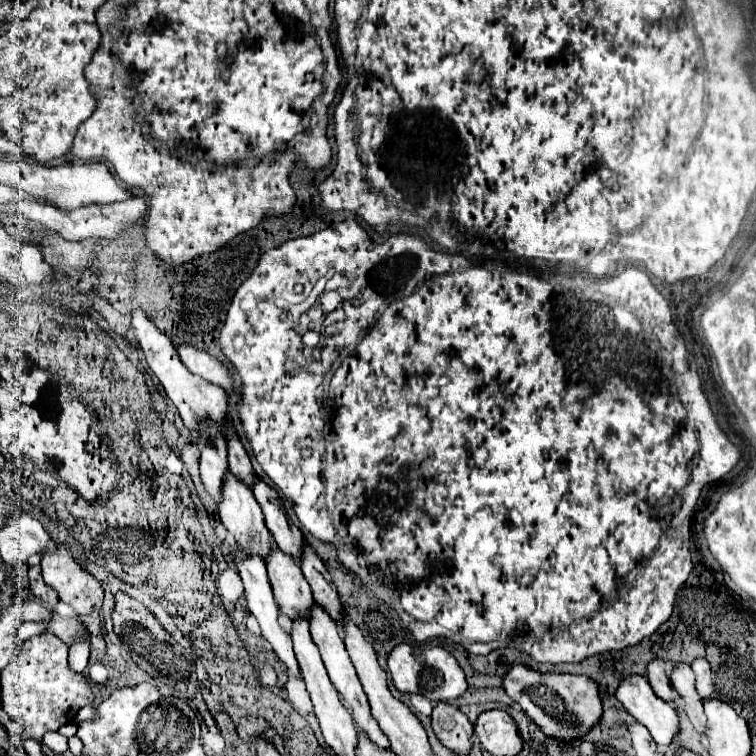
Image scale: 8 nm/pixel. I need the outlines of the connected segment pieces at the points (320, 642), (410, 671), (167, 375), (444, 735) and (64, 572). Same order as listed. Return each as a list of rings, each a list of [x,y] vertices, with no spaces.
[[[313,603],[313,607],[311,607],[309,625],[311,625],[313,643],[317,645],[317,649],[319,649],[319,653],[321,653],[321,659],[323,659],[323,663],[325,663],[325,667],[327,667],[327,673],[329,673],[329,679],[331,679],[331,683],[335,685],[335,689],[341,693],[341,697],[343,697],[343,701],[347,703],[347,707],[351,709],[351,715],[353,715],[353,719],[355,719],[355,725],[357,725],[359,729],[363,729],[363,731],[369,735],[369,739],[375,741],[379,747],[389,747],[387,737],[383,735],[383,731],[379,729],[377,721],[375,721],[375,719],[371,717],[371,713],[369,713],[367,695],[365,695],[365,691],[363,691],[363,687],[361,687],[361,683],[359,683],[359,679],[357,679],[355,667],[353,667],[353,663],[351,663],[351,659],[349,659],[349,655],[347,655],[347,649],[345,649],[345,645],[343,645],[343,637],[341,637],[339,625],[331,619],[331,615],[327,615],[327,611],[325,611],[319,603]]]
[[[401,643],[401,645],[397,645],[389,653],[389,657],[387,657],[387,671],[391,673],[391,681],[393,681],[393,685],[399,691],[403,691],[403,693],[421,693],[421,695],[425,695],[431,701],[451,701],[451,699],[461,697],[465,693],[465,689],[467,689],[465,673],[459,667],[457,659],[447,649],[443,649],[439,645],[433,645],[433,647],[411,647],[407,643]]]
[[[133,309],[131,311],[131,329],[135,333],[135,339],[139,341],[139,347],[145,353],[149,369],[155,373],[155,377],[163,385],[165,395],[177,407],[177,411],[179,411],[185,427],[195,433],[201,427],[203,417],[211,417],[221,427],[221,423],[223,423],[223,419],[227,415],[227,395],[225,395],[225,391],[221,391],[221,387],[217,387],[217,385],[213,385],[213,383],[209,383],[209,381],[205,381],[205,379],[189,373],[183,367],[181,359],[177,359],[177,351],[175,351],[171,339],[163,331],[159,331],[155,327],[155,323],[149,319],[149,315],[143,309]]]
[[[437,703],[431,713],[431,721],[435,735],[445,747],[457,755],[467,755],[471,751],[469,735],[473,735],[473,723],[457,707],[449,703]]]
[[[57,543],[41,555],[43,579],[55,587],[59,599],[73,607],[77,615],[87,615],[95,605],[103,601],[103,589],[97,579],[83,571],[69,547]]]

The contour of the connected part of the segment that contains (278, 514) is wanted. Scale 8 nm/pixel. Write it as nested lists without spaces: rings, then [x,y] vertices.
[[[255,477],[253,495],[263,509],[267,529],[271,531],[277,547],[283,549],[291,557],[299,557],[301,547],[303,547],[303,535],[297,527],[291,525],[287,511],[283,507],[283,501],[279,499],[277,491],[273,487],[269,487],[261,477]]]

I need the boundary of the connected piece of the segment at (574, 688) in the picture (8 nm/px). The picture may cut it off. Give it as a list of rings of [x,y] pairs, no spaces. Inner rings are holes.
[[[517,659],[503,677],[503,689],[511,697],[511,701],[519,703],[521,709],[531,719],[535,719],[535,723],[543,729],[545,735],[551,735],[555,739],[571,741],[575,737],[583,737],[601,717],[601,699],[597,683],[593,683],[585,675],[539,673],[521,663],[521,659]]]

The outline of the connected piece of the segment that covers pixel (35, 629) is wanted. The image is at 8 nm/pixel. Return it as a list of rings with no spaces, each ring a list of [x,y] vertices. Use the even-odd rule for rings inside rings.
[[[39,621],[39,623],[23,623],[17,631],[18,645],[21,645],[25,642],[25,639],[33,637],[33,635],[43,635],[49,631],[49,623],[51,621]]]

